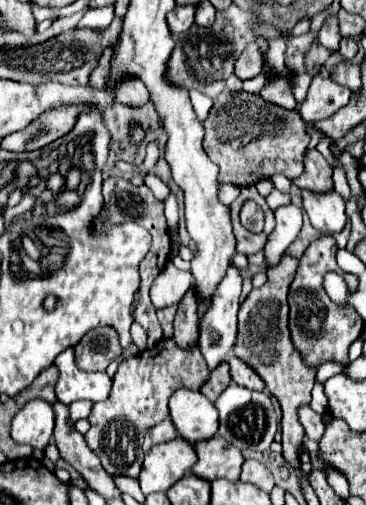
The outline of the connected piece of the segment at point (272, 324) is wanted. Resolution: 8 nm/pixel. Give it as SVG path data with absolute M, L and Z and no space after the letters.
M284 256L276 266L268 268L268 282L262 288L254 288L240 304L238 312L238 336L234 344L234 356L248 364L276 396L282 408L282 454L286 462L298 468L298 444L304 438L304 428L298 422L298 408L310 402L310 390L314 386L316 368L302 360L302 354L294 348L288 330L288 286L296 274L298 260Z

